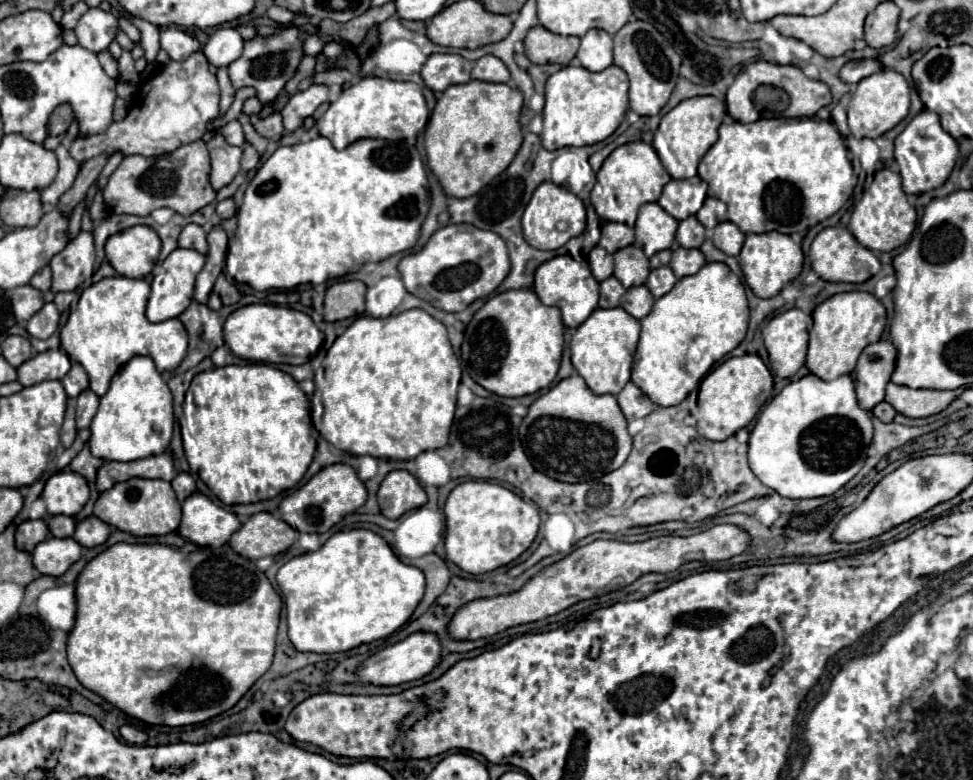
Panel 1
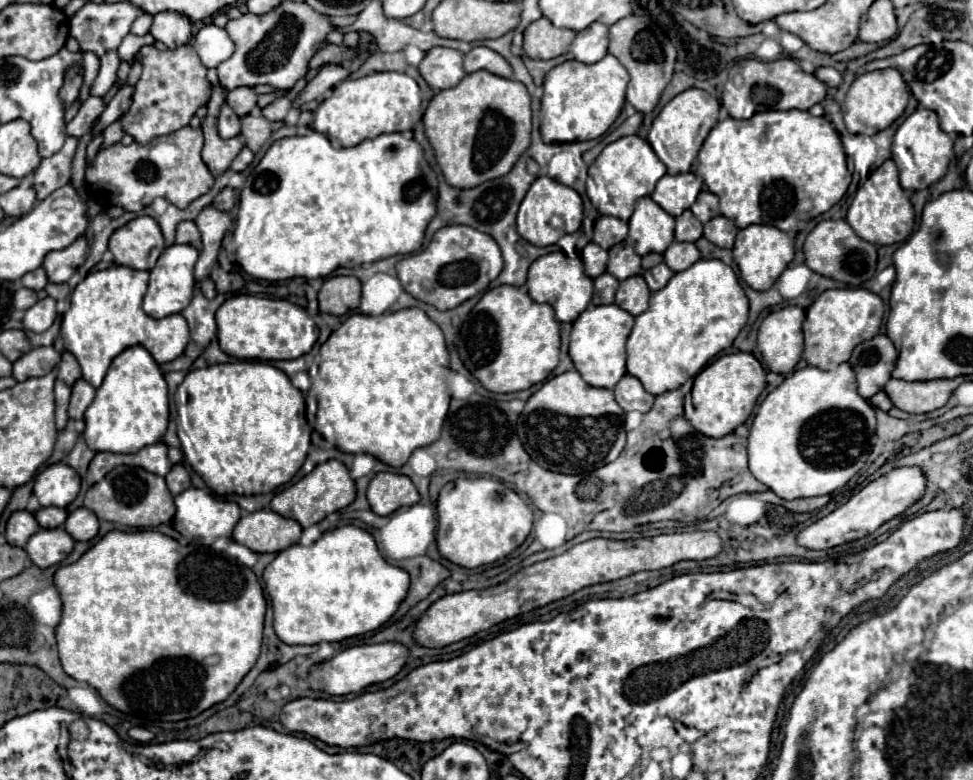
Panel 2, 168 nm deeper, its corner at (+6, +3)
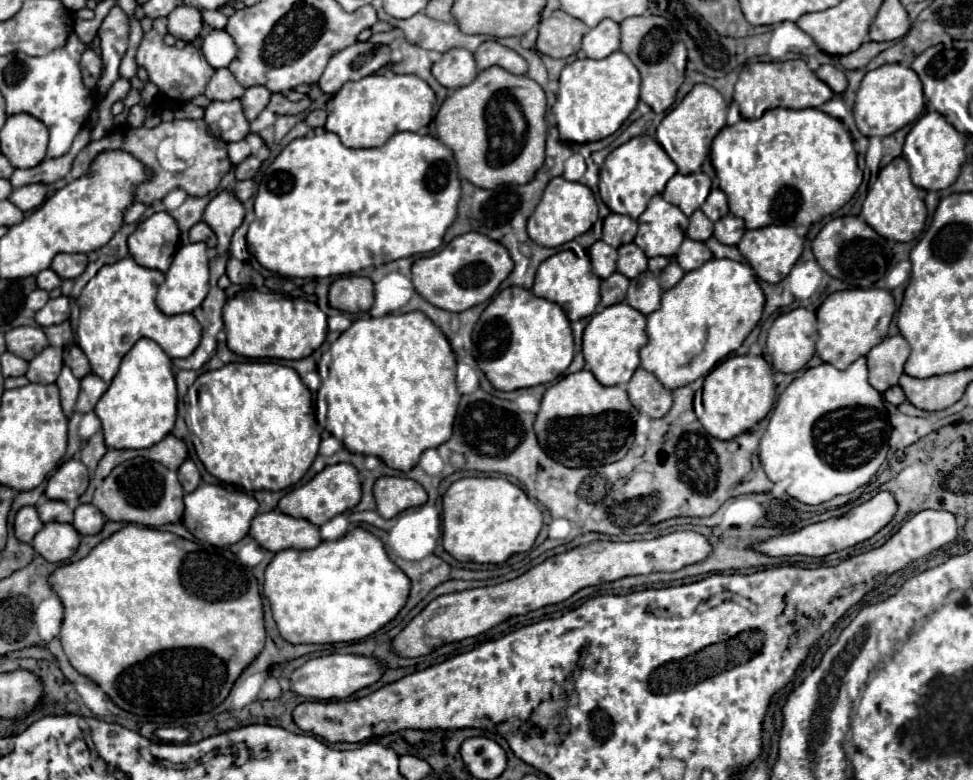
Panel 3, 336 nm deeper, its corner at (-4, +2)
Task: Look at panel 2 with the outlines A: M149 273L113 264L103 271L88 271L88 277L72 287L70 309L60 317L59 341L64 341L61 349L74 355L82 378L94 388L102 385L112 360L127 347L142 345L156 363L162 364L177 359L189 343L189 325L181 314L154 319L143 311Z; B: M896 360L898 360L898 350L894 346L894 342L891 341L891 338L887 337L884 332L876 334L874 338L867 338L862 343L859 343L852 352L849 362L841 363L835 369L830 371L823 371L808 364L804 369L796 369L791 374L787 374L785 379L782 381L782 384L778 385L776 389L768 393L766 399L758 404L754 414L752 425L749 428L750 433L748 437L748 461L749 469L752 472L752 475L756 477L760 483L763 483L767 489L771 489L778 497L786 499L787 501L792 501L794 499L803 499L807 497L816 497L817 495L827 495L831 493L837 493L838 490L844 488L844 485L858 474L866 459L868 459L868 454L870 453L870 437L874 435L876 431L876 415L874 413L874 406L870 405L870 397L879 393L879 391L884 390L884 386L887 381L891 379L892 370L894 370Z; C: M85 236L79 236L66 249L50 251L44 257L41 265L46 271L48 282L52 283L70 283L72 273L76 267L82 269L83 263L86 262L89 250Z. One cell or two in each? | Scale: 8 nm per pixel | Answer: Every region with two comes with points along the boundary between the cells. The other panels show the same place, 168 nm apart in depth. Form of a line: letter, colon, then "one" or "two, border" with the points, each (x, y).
A: one
B: two, border (849, 362), (848, 364), (856, 376), (856, 390), (868, 400)
C: one

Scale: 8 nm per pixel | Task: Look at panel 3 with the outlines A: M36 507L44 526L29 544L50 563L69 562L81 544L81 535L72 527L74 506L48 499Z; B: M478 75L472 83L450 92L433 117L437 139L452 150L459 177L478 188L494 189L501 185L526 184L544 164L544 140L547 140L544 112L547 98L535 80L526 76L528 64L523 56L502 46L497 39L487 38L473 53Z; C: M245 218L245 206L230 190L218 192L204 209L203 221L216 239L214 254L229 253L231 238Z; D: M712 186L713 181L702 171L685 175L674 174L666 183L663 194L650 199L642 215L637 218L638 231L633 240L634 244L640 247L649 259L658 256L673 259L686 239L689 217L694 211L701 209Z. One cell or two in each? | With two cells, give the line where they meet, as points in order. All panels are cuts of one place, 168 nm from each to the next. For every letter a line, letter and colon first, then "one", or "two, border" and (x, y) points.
A: two, border (44, 523), (58, 522), (71, 523)
B: two, border (479, 71), (491, 66), (498, 66), (513, 74), (524, 75)
C: one
D: two, border (660, 195), (669, 203), (676, 205), (688, 217)

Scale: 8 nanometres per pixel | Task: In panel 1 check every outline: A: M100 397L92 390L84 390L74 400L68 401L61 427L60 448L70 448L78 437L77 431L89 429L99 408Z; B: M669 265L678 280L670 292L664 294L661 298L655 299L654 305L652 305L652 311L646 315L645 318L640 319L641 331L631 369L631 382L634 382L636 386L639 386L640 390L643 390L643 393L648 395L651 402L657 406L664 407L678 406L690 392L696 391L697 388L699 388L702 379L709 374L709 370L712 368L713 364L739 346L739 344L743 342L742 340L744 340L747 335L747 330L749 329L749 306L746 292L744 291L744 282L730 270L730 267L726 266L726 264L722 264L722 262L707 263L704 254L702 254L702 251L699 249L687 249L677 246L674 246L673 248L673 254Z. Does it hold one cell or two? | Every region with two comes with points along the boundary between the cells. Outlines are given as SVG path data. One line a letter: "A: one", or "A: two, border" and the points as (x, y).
A: two, border (74, 400), (74, 425), (77, 430)
B: two, border (706, 264), (694, 273), (678, 279)

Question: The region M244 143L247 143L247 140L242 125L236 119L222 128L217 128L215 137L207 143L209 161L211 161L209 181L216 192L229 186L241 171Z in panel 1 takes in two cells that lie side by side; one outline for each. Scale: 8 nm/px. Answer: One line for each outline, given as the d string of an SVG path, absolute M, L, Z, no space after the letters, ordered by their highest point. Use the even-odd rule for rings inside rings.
M236 119L228 122L226 126L222 126L222 128L217 128L216 132L223 136L224 140L226 140L230 146L242 147L244 143L247 143L243 134L242 125L240 125L240 122Z
M216 135L207 143L211 171L209 181L212 189L218 192L229 186L234 177L241 171L242 147L230 146L223 136Z

